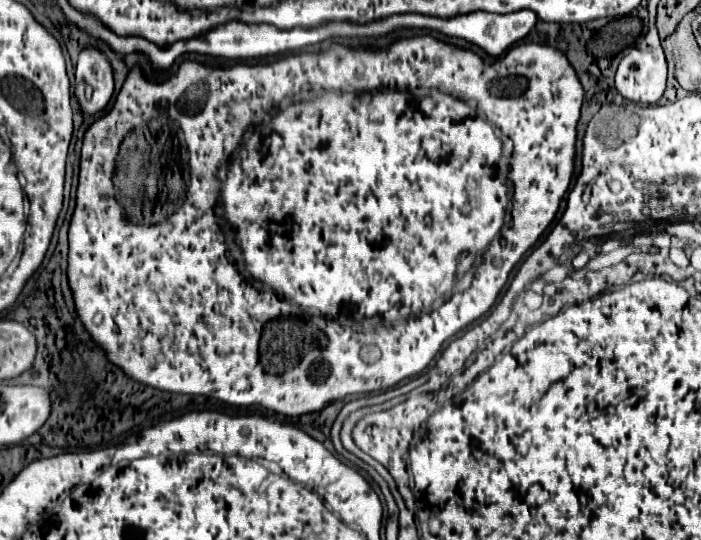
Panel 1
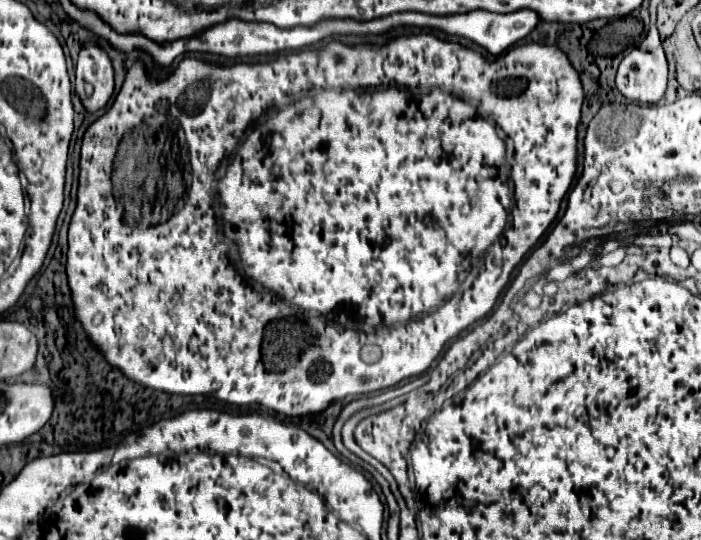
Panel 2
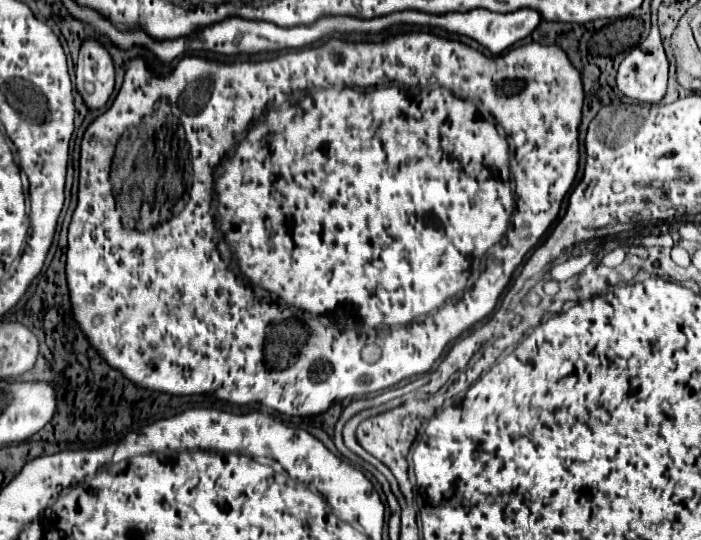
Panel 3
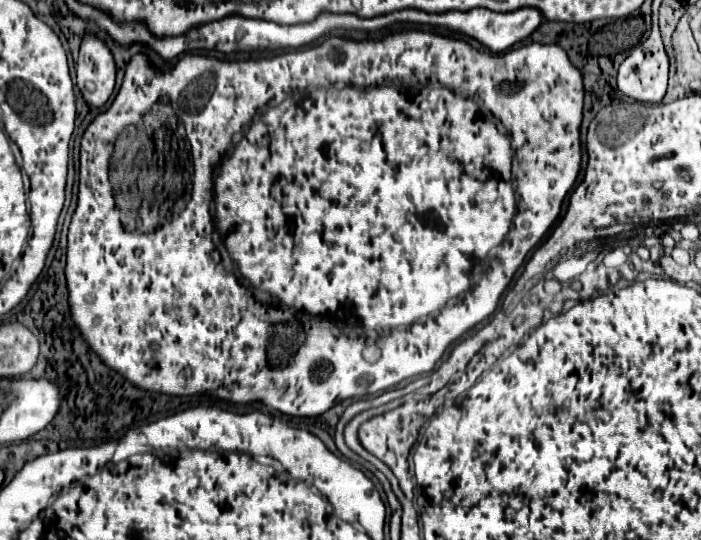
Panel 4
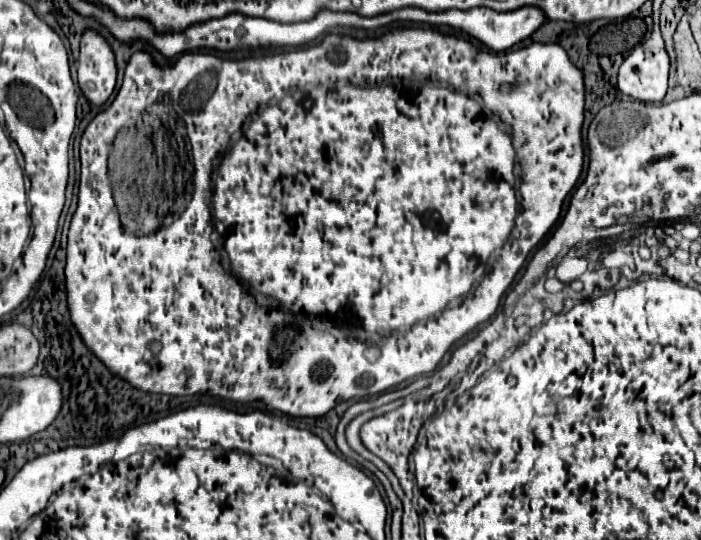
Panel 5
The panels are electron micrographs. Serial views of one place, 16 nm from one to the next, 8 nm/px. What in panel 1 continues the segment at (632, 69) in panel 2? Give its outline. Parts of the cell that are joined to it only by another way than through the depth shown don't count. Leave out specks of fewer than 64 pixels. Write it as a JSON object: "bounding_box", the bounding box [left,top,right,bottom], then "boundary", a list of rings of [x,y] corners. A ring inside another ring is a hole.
{"bounding_box":[614,14,666,104],"boundary":[[[650,14],[650,24],[648,24],[648,32],[644,36],[644,40],[640,40],[636,46],[632,46],[628,50],[628,54],[620,60],[618,70],[616,70],[616,78],[614,78],[614,86],[618,90],[618,94],[622,94],[622,98],[636,102],[636,104],[656,104],[666,88],[666,58],[664,58],[664,50],[660,46],[660,38],[656,32],[656,20],[652,20]]]}

